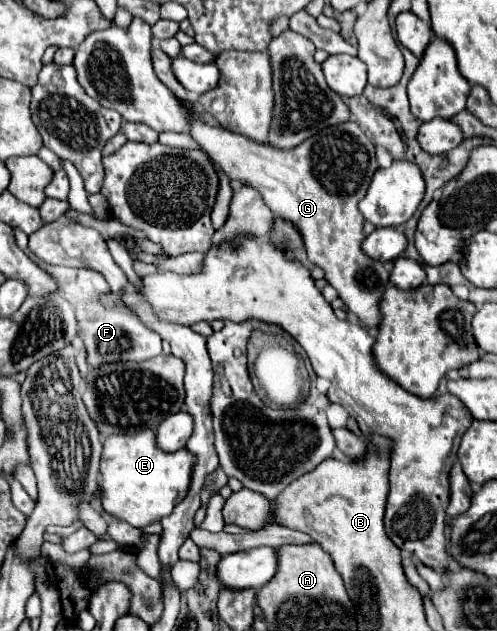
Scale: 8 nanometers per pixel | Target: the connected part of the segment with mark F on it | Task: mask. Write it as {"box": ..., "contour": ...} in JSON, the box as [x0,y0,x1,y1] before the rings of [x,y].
{"box":[42,265,162,367],"contour":[[[52,265],[42,267],[60,283],[64,297],[72,303],[80,323],[80,337],[88,349],[88,361],[92,367],[98,367],[106,361],[144,361],[162,353],[162,337],[156,331],[146,329],[146,325],[126,309],[108,311],[98,303],[98,295],[110,291],[108,283],[104,281],[104,277],[100,277],[100,273],[96,273],[94,269],[72,269]]]}

